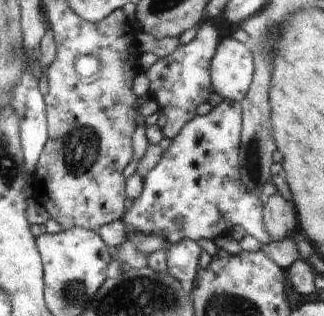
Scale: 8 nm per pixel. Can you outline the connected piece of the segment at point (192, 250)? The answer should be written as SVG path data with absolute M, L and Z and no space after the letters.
M183 239L173 243L167 249L167 272L180 283L182 281L196 281L198 261L202 249L191 239Z

